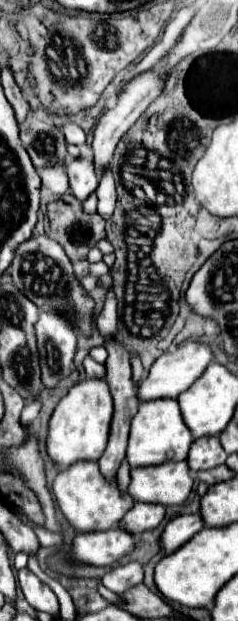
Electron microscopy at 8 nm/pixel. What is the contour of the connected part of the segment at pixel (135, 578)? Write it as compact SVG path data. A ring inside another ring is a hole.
M127 562L123 566L117 566L101 578L101 584L117 594L127 592L131 586L137 586L139 582L143 582L143 566L139 562Z

